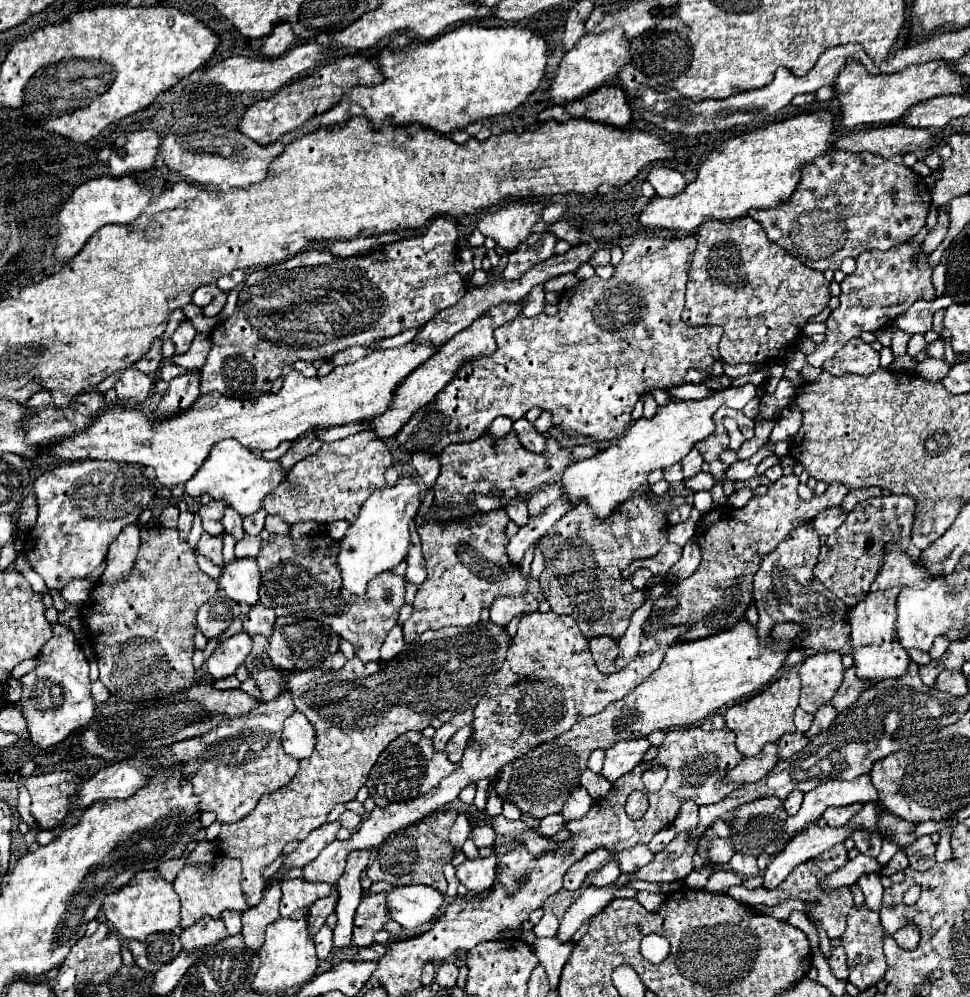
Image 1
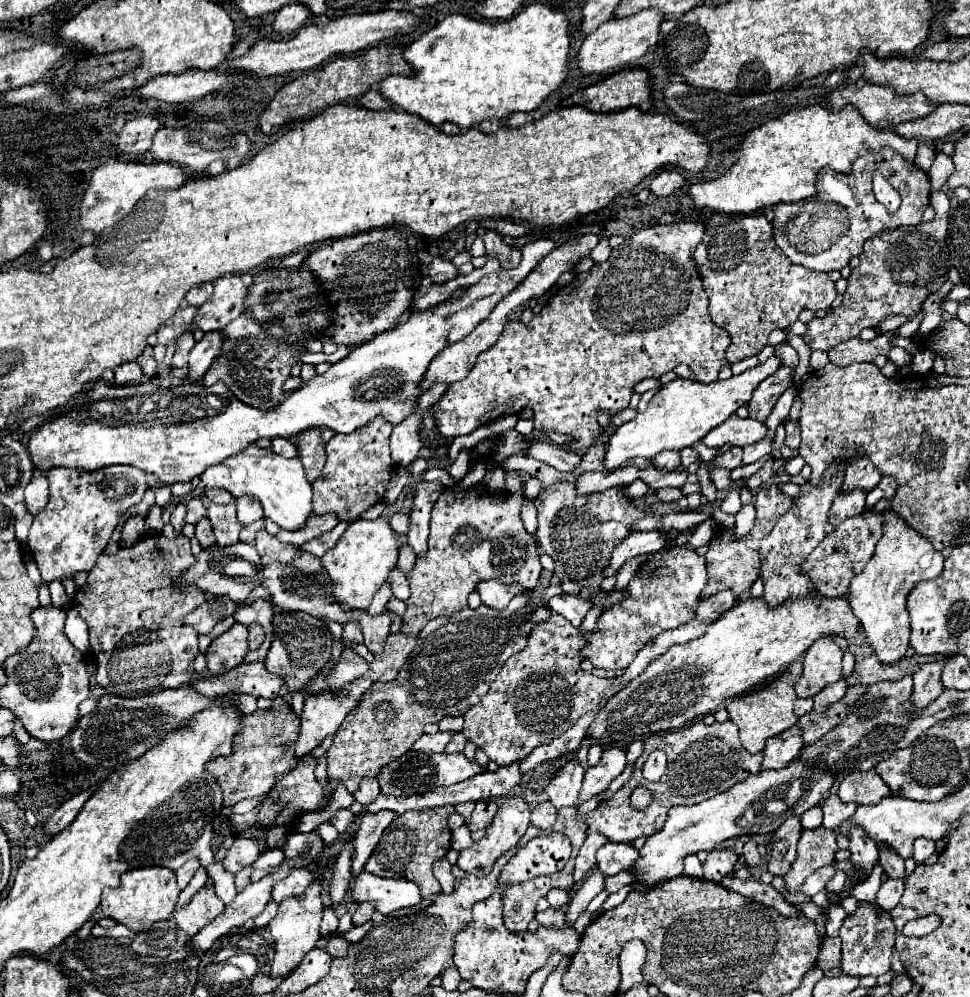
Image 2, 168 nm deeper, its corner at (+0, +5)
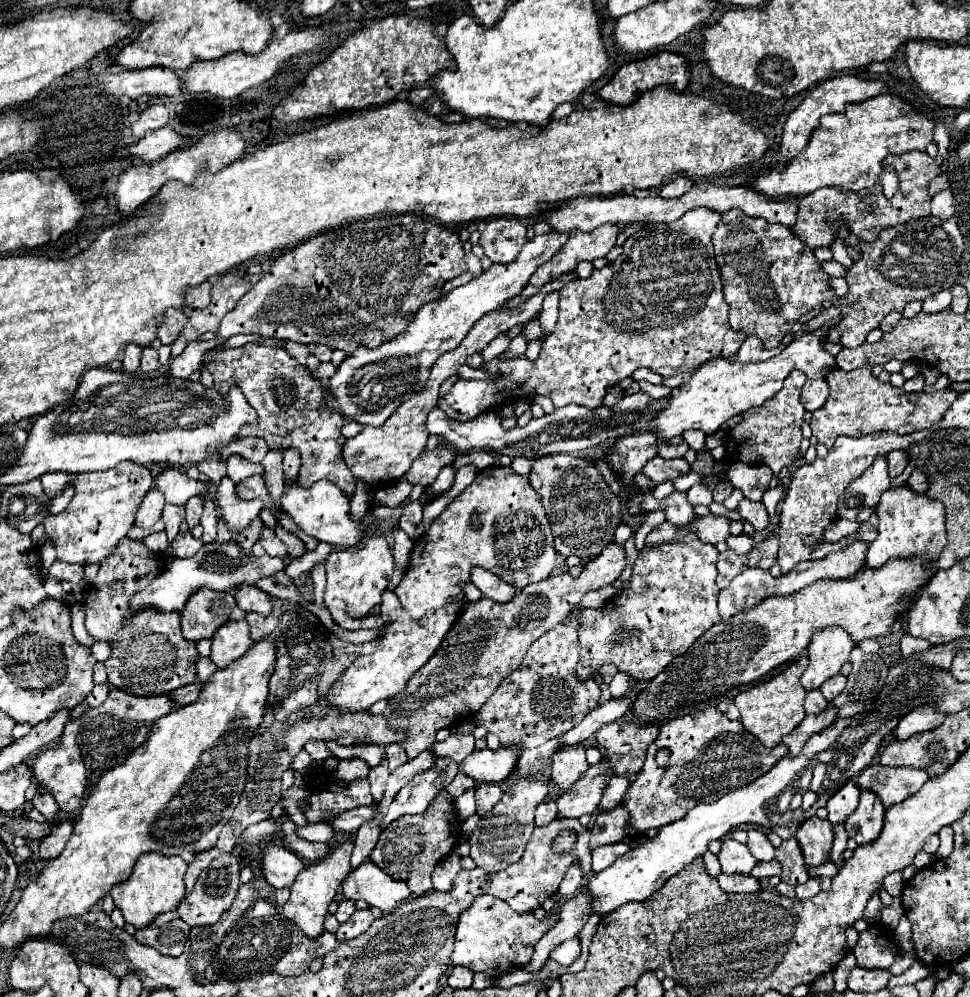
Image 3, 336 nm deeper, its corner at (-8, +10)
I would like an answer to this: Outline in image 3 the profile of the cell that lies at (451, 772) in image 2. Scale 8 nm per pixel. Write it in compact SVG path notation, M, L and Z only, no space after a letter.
M500 746L494 750L474 750L466 760L460 764L460 772L466 772L470 778L478 782L502 782L506 780L518 764L520 748L516 746Z

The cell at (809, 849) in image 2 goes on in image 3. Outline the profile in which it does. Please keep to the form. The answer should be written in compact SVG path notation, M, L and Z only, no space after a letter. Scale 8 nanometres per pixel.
M818 816L808 818L796 832L796 840L804 852L808 866L822 864L832 850L834 832L828 820L820 820Z

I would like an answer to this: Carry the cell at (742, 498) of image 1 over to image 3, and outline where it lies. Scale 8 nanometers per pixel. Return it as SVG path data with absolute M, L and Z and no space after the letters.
M778 486L778 488L770 488L770 490L766 492L766 496L764 496L762 504L766 506L766 510L768 510L768 514L770 514L770 516L774 516L774 514L776 514L776 506L778 506L780 498L784 498L784 494L786 494L786 490L784 490L782 486Z

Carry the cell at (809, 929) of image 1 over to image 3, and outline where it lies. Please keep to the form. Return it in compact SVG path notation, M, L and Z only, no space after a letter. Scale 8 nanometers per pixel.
M720 874L718 884L728 894L744 894L744 892L758 892L760 882L752 876L740 876L740 874Z

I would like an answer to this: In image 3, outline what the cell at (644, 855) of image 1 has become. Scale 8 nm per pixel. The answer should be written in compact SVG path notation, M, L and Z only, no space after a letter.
M616 842L616 844L594 848L592 850L592 872L606 870L616 858L624 856L626 852L630 852L630 846L624 844L624 842Z

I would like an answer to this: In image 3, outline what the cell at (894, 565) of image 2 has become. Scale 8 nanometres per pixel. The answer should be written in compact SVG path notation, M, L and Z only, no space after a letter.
M906 484L892 486L880 496L880 504L876 506L876 514L880 518L878 538L870 544L866 554L866 564L870 568L880 568L890 558L912 558L912 556L928 556L936 558L946 546L946 512L940 500L930 500L926 494L914 492Z

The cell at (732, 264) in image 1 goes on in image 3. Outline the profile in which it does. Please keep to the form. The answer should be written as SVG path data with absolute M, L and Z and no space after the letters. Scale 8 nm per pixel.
M734 208L722 214L722 220L714 232L714 250L724 282L724 296L730 306L730 326L748 336L756 334L764 342L764 348L776 348L800 316L834 298L834 290L828 284L830 276L822 272L820 260L788 226L766 224L764 220L750 218L742 210Z

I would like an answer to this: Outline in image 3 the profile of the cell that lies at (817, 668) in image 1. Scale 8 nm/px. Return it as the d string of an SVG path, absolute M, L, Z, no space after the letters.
M824 628L816 632L808 644L808 668L800 682L806 690L820 688L828 678L840 672L842 664L850 660L850 652L856 644L846 636L842 628Z

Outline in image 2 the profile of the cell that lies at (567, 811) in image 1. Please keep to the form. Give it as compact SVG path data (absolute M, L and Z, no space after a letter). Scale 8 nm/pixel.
M572 759L548 783L546 793L556 809L578 805L580 791L582 791L582 777L584 777L584 769L580 767L580 763L576 759Z

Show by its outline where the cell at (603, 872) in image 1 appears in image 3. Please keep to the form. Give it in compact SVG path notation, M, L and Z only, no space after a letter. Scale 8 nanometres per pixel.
M582 892L576 898L568 900L560 910L558 924L540 938L540 942L536 944L536 950L534 950L530 966L522 966L522 970L524 972L538 972L546 964L546 960L550 958L550 952L558 944L562 944L568 938L578 936L578 932L582 930L582 926L586 924L586 920L592 914L590 910L592 910L592 900Z

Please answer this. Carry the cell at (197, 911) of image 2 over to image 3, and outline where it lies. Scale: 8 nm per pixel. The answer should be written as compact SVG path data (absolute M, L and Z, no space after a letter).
M222 852L218 858L214 858L198 876L194 890L178 904L180 918L190 926L204 926L204 924L216 924L220 916L232 906L232 900L240 886L240 864L242 860L230 852Z

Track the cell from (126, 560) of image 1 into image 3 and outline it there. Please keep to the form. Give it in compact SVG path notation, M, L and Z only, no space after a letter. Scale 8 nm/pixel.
M152 488L146 494L146 498L144 498L144 502L142 502L140 510L138 510L136 526L144 528L144 530L152 528L158 522L160 514L162 514L162 508L164 508L164 496L162 496L162 492L158 488Z

